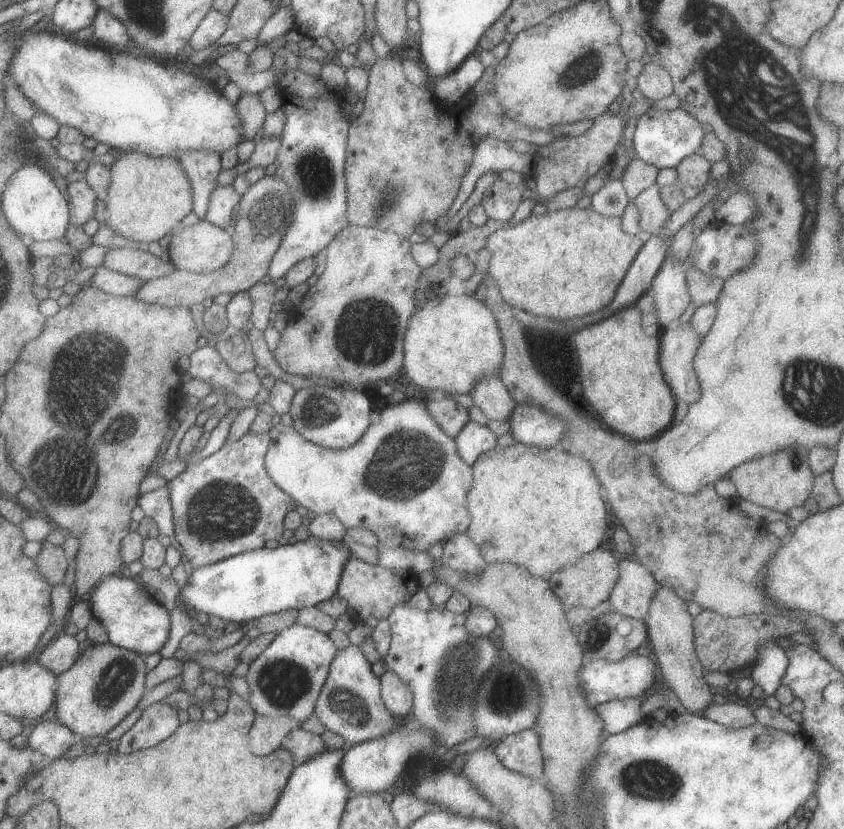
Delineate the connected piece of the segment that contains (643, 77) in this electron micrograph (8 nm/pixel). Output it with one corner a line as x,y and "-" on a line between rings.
647,63
637,76
637,87
645,99
662,100
675,94
672,75
656,63

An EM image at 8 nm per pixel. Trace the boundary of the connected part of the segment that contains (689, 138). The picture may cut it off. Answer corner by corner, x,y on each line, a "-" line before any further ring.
650,108
640,115
633,135
633,148
638,159
646,161
656,168
674,168
683,158
700,152
704,138
701,122
682,108
675,110
656,110

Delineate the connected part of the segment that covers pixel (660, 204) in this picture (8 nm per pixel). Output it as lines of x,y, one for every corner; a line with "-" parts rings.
654,183
636,191
634,203
638,207
641,219
640,228
646,236
658,235
667,225
671,210
663,201
660,186

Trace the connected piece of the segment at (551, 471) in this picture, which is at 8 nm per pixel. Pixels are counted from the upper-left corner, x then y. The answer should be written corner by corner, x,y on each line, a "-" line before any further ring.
514,442
504,448
485,452
473,466
475,485
469,496
473,523
468,534
488,554
488,562
514,562
526,566
536,576
550,581
566,564
575,563
599,548
606,534
606,504
600,498
600,484
592,465
564,448
547,449

